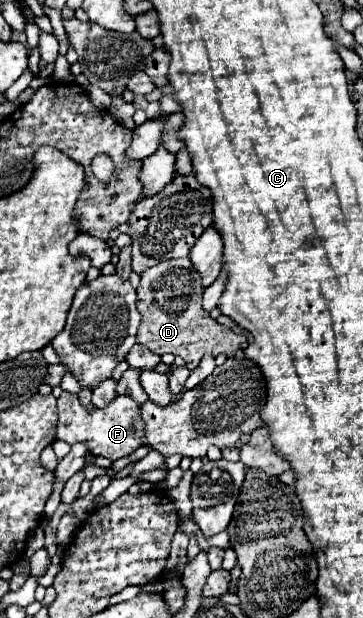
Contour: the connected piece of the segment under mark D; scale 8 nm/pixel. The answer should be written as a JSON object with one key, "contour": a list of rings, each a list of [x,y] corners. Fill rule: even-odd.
{"contour":[[[170,259],[146,269],[140,275],[140,285],[136,291],[138,291],[138,311],[142,315],[136,343],[148,347],[156,355],[172,353],[184,357],[186,367],[190,371],[198,367],[200,359],[206,353],[214,357],[226,353],[228,357],[232,357],[240,349],[240,343],[246,341],[244,335],[238,335],[232,329],[218,325],[202,309],[204,289],[200,287],[200,275],[196,275],[196,271],[192,269],[190,259]]]}

